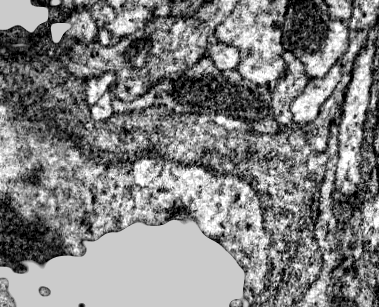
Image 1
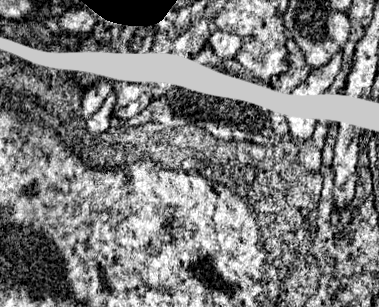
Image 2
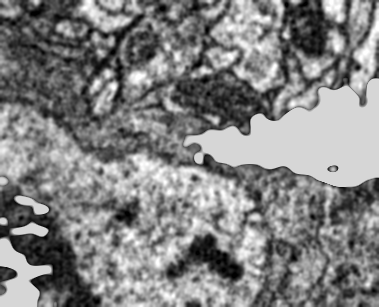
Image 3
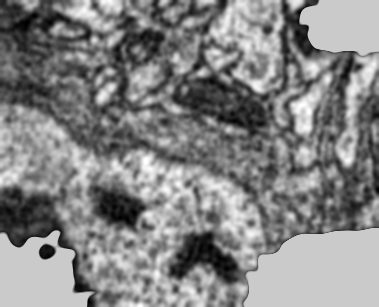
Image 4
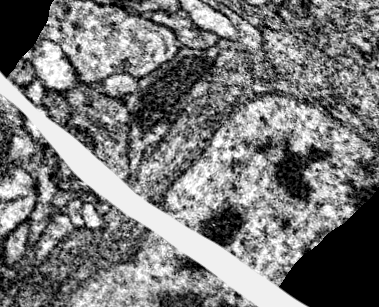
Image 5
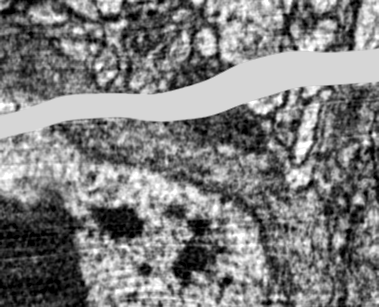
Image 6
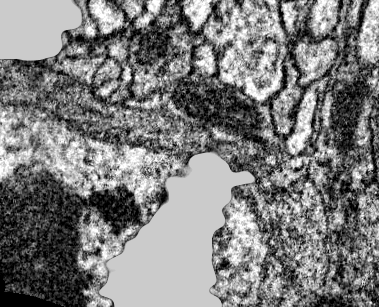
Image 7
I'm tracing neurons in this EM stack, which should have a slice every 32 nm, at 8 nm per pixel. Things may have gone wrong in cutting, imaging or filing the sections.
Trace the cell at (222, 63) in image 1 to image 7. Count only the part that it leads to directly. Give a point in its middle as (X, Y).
(205, 62)

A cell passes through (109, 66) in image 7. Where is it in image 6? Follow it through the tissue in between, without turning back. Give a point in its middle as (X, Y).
(108, 58)

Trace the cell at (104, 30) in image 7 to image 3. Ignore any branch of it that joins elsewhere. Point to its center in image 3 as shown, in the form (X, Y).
(112, 0)

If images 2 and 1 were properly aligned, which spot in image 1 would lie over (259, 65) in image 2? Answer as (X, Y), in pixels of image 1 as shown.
(257, 76)

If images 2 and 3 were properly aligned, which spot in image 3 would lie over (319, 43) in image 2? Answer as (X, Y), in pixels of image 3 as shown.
(316, 55)

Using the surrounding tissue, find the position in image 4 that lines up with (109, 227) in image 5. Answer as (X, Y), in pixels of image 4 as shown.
(103, 110)

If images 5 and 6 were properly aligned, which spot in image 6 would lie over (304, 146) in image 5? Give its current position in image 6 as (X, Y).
(225, 269)

